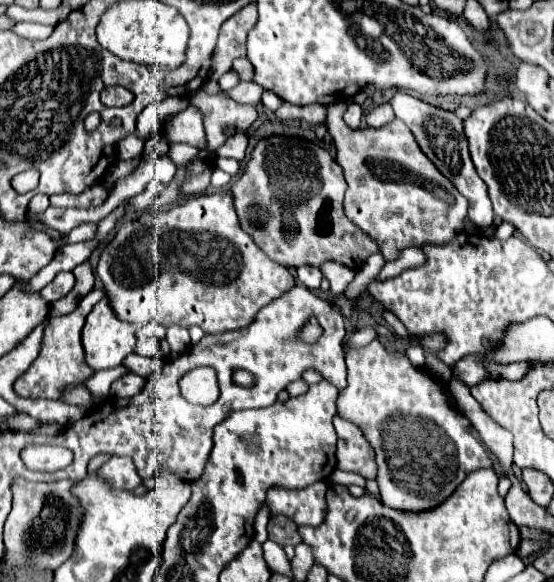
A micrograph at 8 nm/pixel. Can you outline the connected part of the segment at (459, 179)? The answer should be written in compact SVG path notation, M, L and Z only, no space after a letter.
M397 92L391 100L391 106L395 110L395 118L405 122L409 130L413 132L419 148L423 154L435 164L435 168L453 182L453 186L467 198L469 202L469 220L475 222L479 228L487 228L493 224L493 210L491 210L491 200L487 198L487 186L485 182L475 174L473 162L469 158L467 150L467 138L463 134L463 120L459 120L453 112L439 110L431 104L421 102L415 96L409 96L405 92Z

